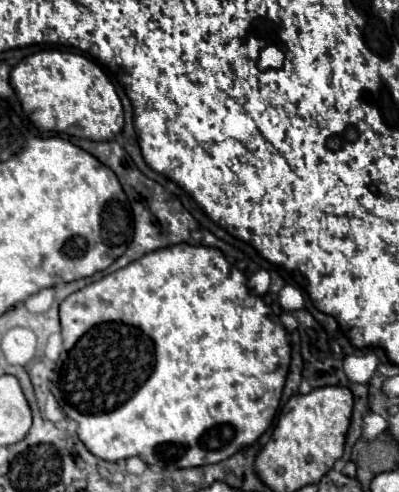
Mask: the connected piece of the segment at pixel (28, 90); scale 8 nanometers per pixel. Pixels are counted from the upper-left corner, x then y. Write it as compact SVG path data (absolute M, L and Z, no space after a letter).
M58 49L40 51L18 63L10 73L10 79L24 111L40 131L66 133L92 141L110 141L124 127L122 101L112 81L98 63L80 53Z

